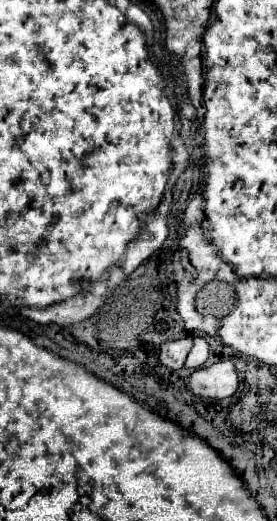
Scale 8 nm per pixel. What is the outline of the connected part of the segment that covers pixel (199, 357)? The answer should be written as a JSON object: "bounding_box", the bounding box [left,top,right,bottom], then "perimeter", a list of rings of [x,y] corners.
{"bounding_box":[186,336,208,370],"perimeter":[[[196,336],[196,338],[194,338],[194,346],[192,346],[192,350],[190,350],[188,358],[186,358],[186,368],[196,370],[196,368],[200,368],[206,360],[208,360],[208,342],[206,342],[204,338]]]}

